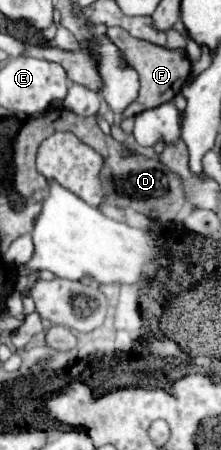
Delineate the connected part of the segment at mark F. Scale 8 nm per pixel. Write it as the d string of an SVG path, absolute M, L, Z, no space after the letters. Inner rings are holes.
M110 28L108 36L116 42L116 46L120 46L120 50L124 50L124 56L128 58L128 62L132 62L132 66L136 66L136 70L140 74L140 94L138 94L136 102L132 102L132 106L128 106L128 110L124 112L124 118L136 116L144 110L150 110L164 102L170 102L182 90L184 82L190 76L190 60L188 60L186 50L182 50L182 48L170 50L170 48L156 46L148 40L130 36L124 28Z

